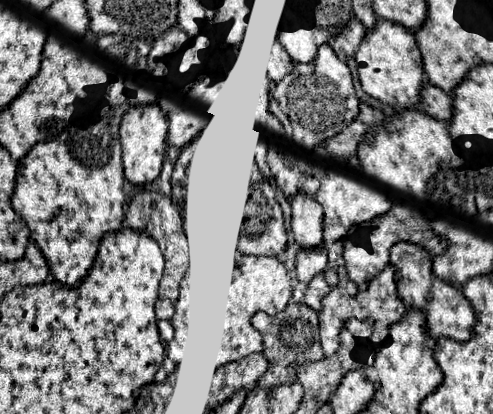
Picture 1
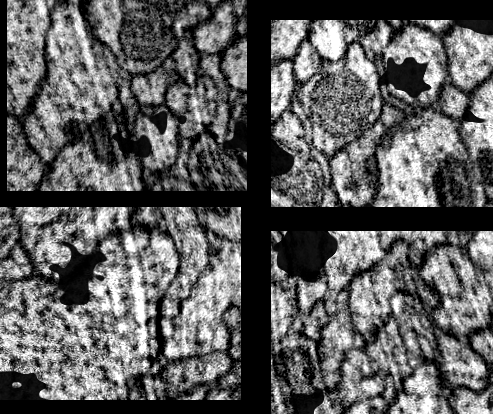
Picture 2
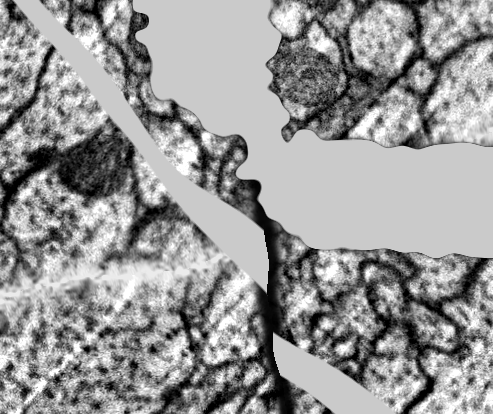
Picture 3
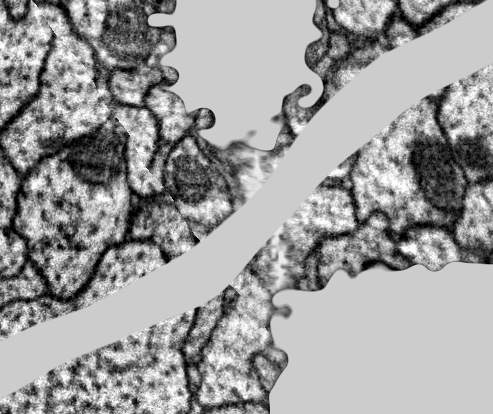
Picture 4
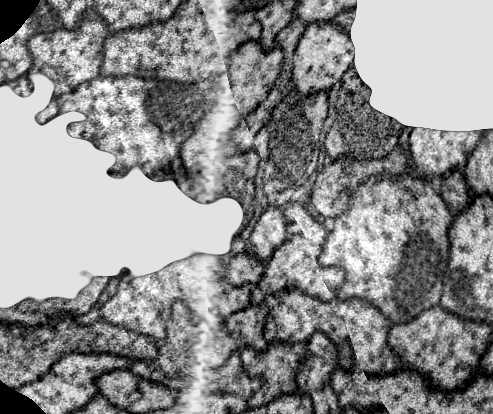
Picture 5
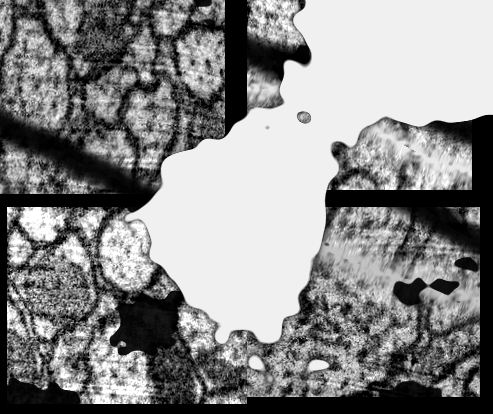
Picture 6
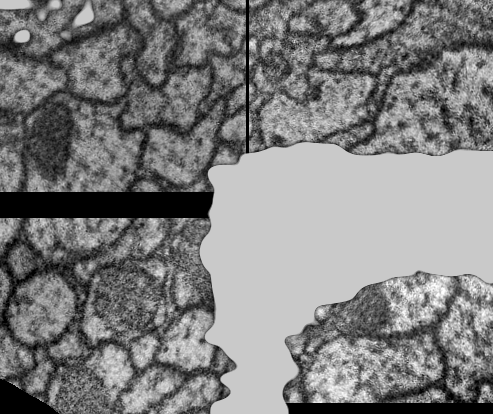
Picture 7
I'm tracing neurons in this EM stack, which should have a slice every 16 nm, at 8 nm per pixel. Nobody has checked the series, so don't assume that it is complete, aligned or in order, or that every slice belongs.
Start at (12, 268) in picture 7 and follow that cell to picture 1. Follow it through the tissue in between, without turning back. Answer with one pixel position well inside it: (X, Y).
(439, 105)

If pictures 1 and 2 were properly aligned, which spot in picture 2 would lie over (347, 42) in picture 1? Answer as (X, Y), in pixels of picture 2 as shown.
(377, 42)

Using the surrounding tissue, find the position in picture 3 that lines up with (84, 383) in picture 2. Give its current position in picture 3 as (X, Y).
(105, 408)

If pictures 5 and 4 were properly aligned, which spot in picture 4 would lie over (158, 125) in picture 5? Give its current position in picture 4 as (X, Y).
(98, 181)

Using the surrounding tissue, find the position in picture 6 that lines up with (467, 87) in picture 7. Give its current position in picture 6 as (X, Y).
(352, 358)

